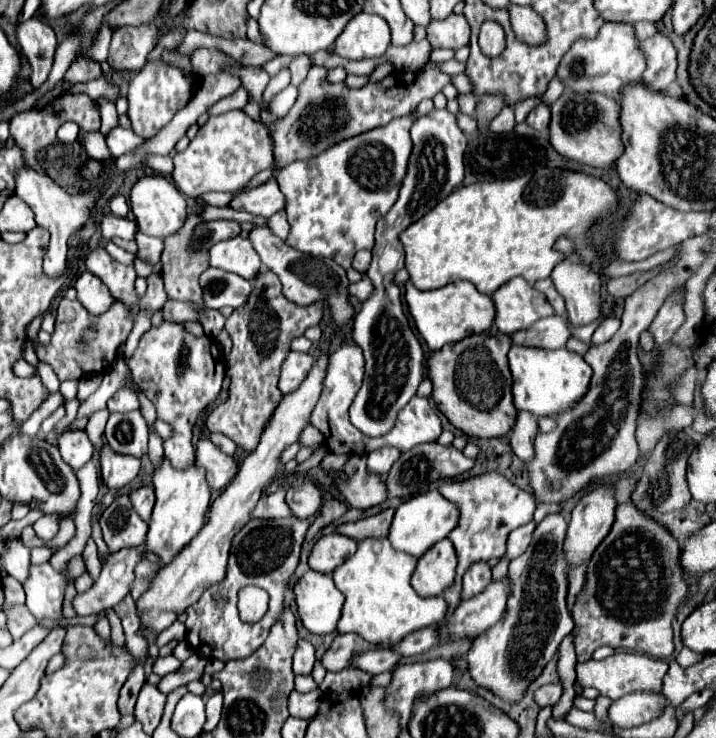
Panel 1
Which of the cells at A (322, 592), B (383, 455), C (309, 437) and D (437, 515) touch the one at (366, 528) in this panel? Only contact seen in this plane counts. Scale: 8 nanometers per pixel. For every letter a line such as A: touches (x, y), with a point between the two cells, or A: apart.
A: apart
B: apart
C: apart
D: touches (391, 522)

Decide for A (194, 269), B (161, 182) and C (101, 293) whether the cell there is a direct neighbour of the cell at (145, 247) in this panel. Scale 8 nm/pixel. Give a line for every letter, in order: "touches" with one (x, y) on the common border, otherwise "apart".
A: touches (162, 250)
B: touches (150, 234)
C: apart

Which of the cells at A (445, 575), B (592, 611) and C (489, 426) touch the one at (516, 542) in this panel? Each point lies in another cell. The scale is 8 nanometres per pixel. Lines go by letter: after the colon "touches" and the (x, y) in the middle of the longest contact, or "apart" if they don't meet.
A: apart
B: apart
C: apart

